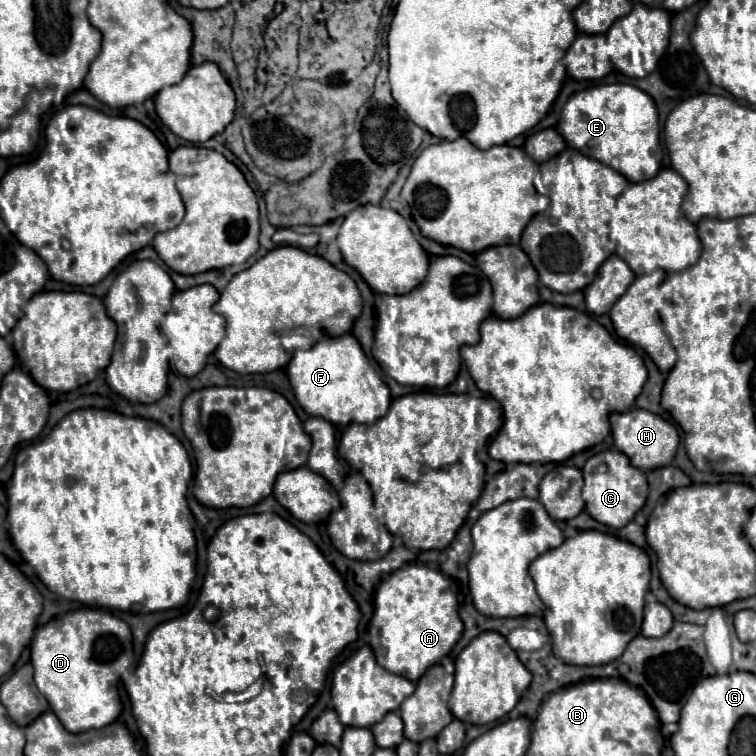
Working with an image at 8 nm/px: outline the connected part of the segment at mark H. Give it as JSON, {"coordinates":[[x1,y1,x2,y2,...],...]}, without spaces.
{"coordinates":[[633,406,627,412,615,412,615,414,611,414,609,420,611,420,613,440,615,440,617,450,627,454,635,468,645,472,645,470,653,470,653,468,671,464,671,460,677,452,677,446,679,446,679,432,671,422,667,422,665,418,661,418,649,410,637,408,637,406]]}

